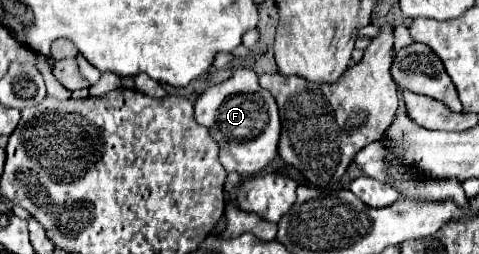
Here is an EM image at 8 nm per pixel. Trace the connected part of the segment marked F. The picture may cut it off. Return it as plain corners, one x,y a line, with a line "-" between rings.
237,69
227,81
207,87
195,103
195,121
209,129
221,153
219,161
227,173
255,175
271,165
277,153
281,121
273,95
259,85
259,77
251,69

